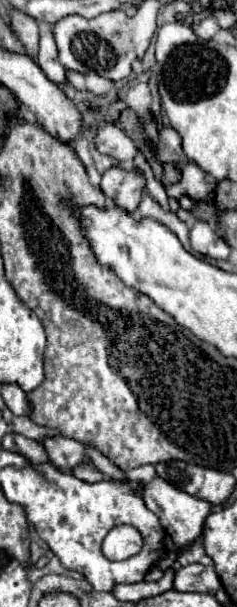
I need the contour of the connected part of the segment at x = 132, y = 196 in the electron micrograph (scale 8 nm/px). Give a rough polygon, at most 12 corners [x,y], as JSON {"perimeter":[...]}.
{"perimeter":[[110,167],[100,189],[134,211],[146,179],[138,169]]}

